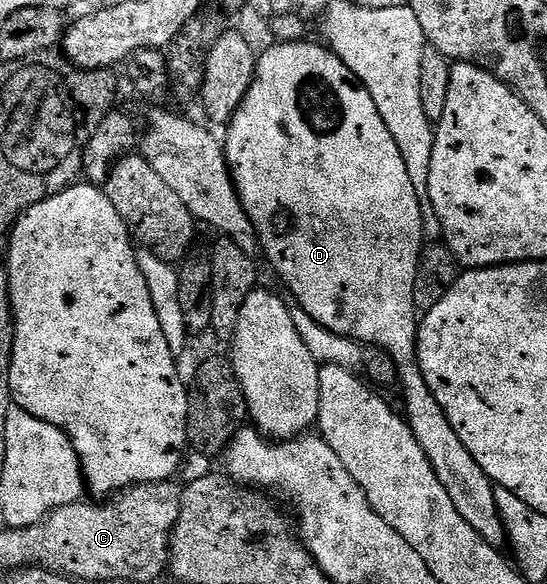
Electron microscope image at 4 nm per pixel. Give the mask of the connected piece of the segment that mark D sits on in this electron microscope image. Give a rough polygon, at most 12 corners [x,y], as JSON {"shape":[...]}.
{"shape":[[272,43],[222,141],[291,300],[394,359],[458,515],[497,486],[416,361],[418,191],[327,44]]}

